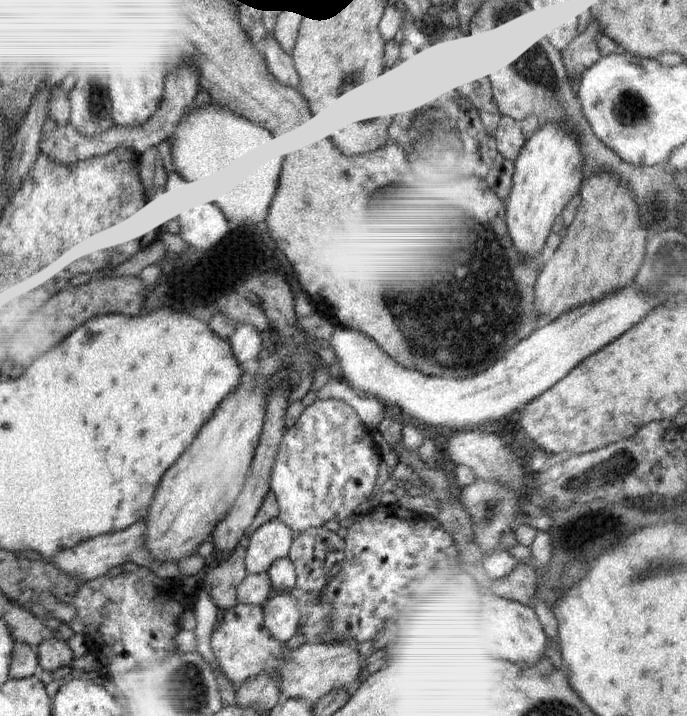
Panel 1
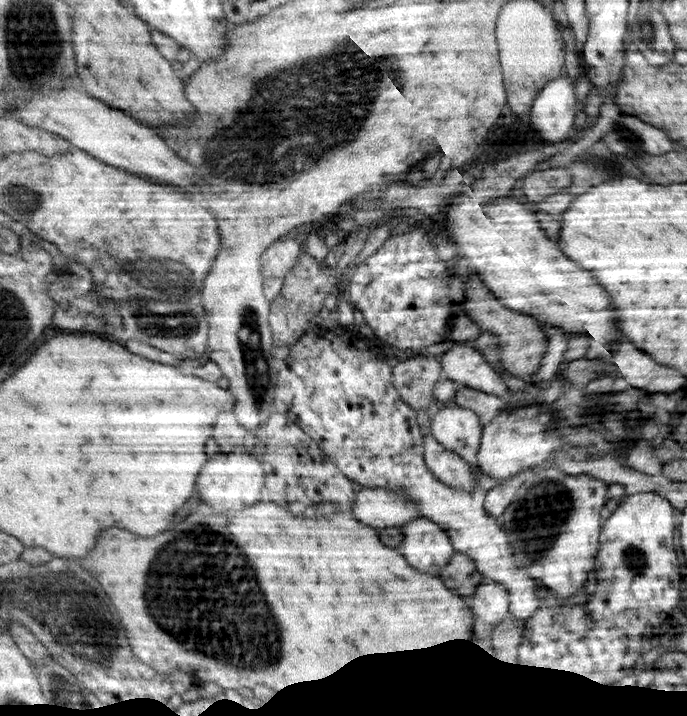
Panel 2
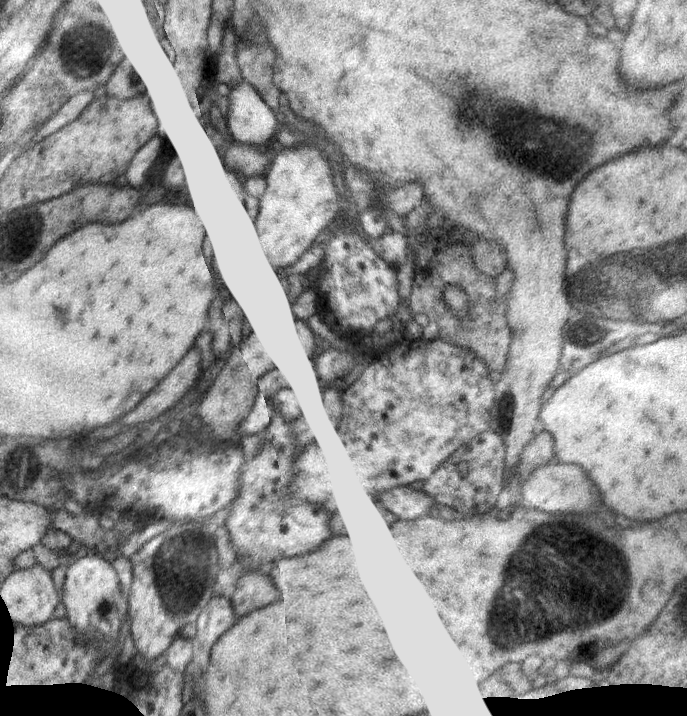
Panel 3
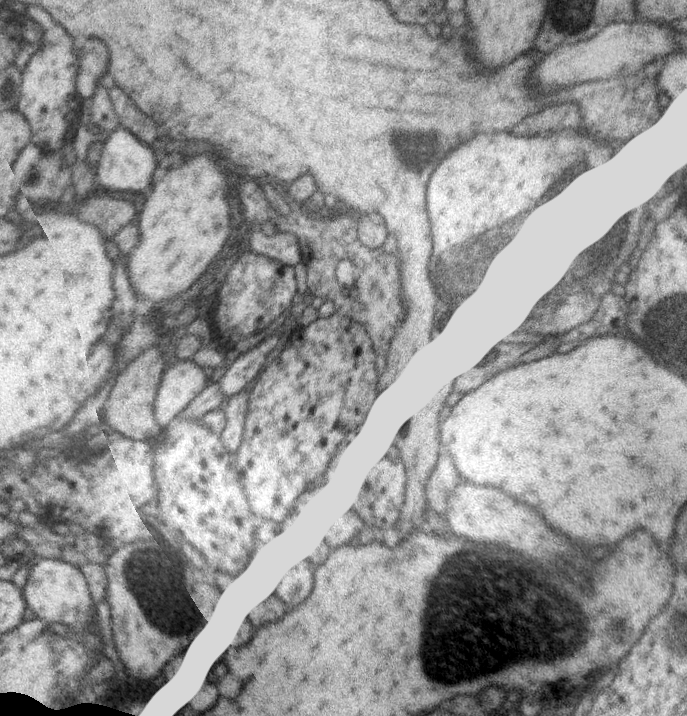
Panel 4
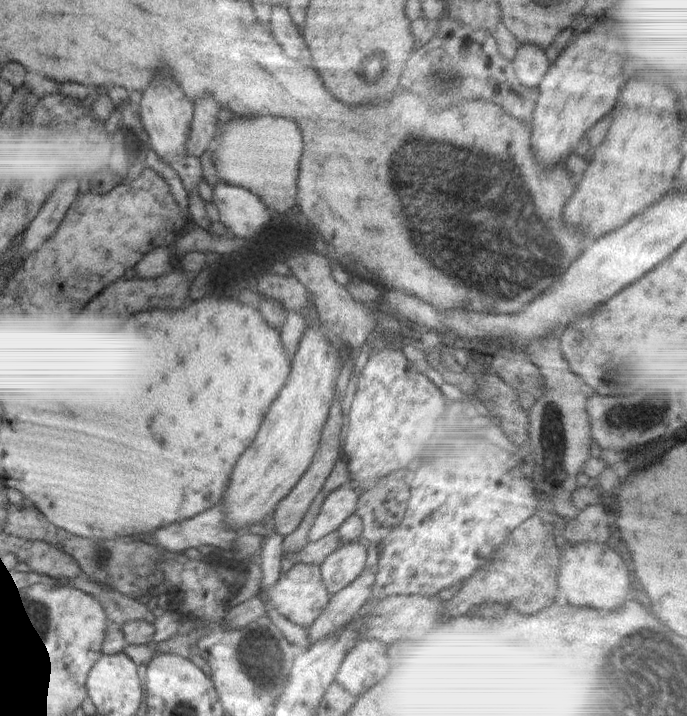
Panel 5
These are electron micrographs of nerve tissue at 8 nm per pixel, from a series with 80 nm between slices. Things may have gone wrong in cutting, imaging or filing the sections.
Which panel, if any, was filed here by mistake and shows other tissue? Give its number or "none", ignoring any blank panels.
none

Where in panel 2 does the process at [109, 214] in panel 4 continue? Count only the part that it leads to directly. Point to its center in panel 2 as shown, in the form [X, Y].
[538, 184]

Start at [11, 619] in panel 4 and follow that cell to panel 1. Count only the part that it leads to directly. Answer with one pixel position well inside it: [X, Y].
[20, 709]

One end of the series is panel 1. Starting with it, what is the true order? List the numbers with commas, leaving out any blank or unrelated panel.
1, 5, 2, 3, 4

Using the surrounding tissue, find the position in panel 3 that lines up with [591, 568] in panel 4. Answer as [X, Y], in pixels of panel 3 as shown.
[639, 536]

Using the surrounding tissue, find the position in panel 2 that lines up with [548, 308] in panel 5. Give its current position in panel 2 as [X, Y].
[233, 203]

